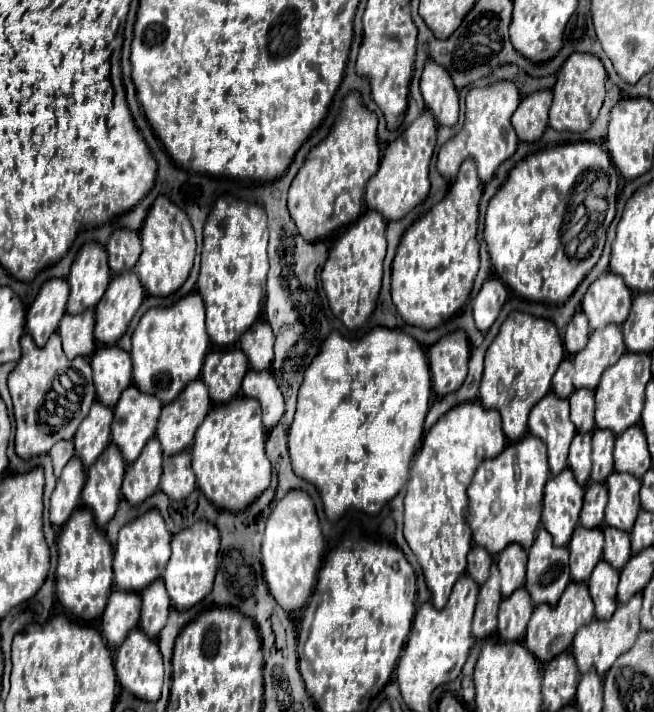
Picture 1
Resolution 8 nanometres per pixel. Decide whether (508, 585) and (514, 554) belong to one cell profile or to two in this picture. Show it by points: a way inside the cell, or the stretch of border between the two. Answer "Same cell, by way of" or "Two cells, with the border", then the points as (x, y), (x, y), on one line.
Same cell, by way of (516, 580)

